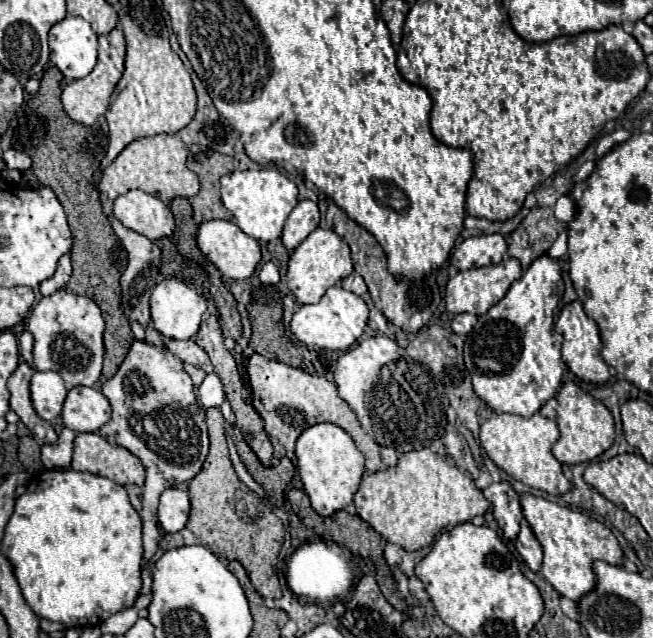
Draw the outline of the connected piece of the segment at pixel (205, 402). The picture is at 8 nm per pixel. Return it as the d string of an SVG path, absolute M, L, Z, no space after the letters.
M206 374L204 382L198 386L198 400L204 408L218 408L224 402L224 388L218 374Z

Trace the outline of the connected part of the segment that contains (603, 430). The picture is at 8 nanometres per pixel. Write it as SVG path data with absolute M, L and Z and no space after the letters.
M566 382L560 388L556 400L558 400L556 422L560 426L560 438L554 444L552 454L560 464L590 462L612 446L612 442L614 442L614 420L612 420L610 410L600 400L586 394L574 382Z

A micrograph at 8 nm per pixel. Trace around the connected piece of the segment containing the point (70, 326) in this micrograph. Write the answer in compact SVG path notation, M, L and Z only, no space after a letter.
M58 290L52 296L42 298L30 314L26 324L34 336L34 366L36 370L54 370L66 382L66 388L94 386L102 372L104 358L104 318L96 302L88 296L76 296L66 290Z

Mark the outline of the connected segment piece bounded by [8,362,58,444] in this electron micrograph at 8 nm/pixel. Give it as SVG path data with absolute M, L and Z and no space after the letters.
M20 362L20 366L16 368L16 372L10 376L8 380L8 390L10 390L10 408L20 416L20 420L26 424L26 428L32 428L36 424L44 426L48 430L46 438L40 440L40 444L56 444L58 434L54 432L52 424L42 420L32 406L30 400L30 378L32 378L32 368L26 362Z

